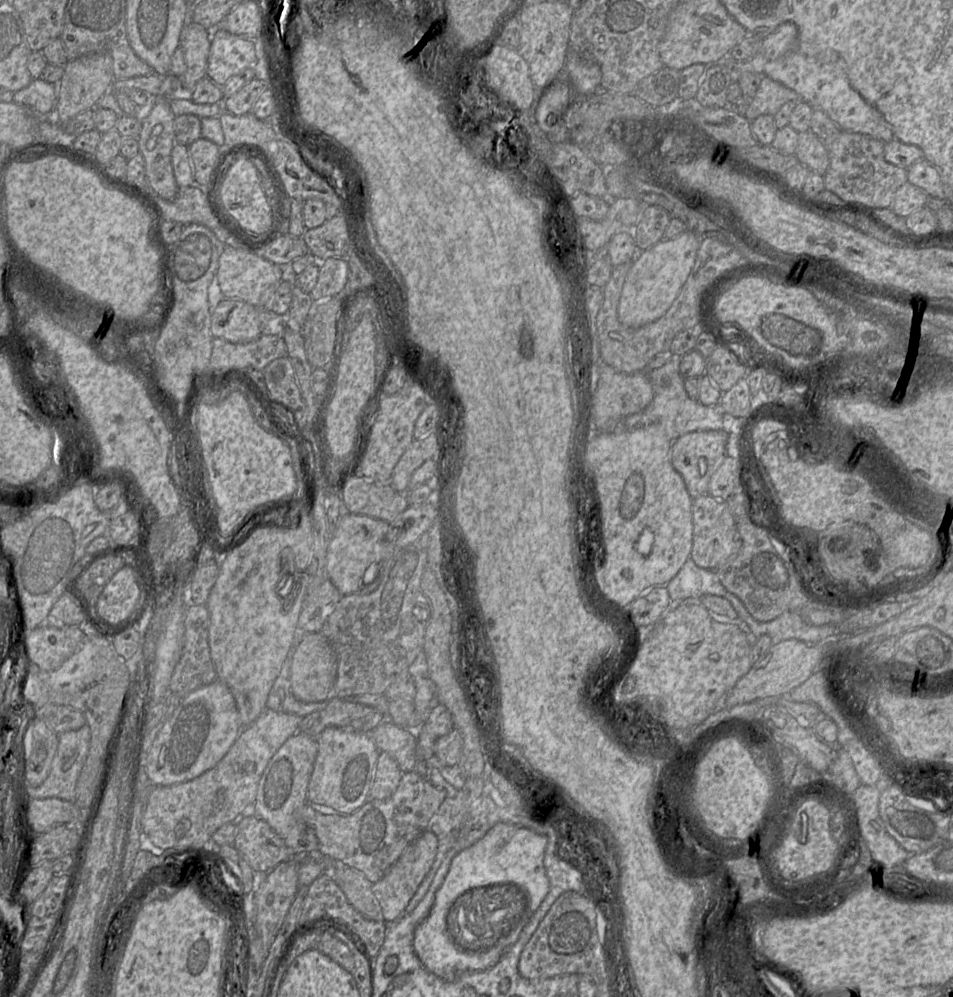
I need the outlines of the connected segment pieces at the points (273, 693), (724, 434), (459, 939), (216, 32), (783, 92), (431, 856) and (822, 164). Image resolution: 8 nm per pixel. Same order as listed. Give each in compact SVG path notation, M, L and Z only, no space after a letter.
M297 626L294 632L294 639L281 667L280 673L273 683L269 692L266 707L277 712L285 712L305 717L315 711L321 710L326 706L327 701L304 703L298 701L291 692L290 669L294 652L306 633Z
M730 429L689 432L673 441L671 461L673 467L682 476L692 500L708 494L712 475L726 458L726 444Z
M497 823L483 838L454 856L442 885L435 893L434 904L428 917L424 919L414 931L414 952L428 971L445 981L454 981L460 973L486 970L499 962L507 949L509 949L518 940L522 929L538 909L549 891L549 880L546 875L543 862L546 846L547 839L545 836L539 835L522 826Z
M219 26L211 32L206 77L223 87L231 77L253 67L255 59L253 40L232 34Z
M762 76L755 96L744 114L748 121L753 121L760 115L774 116L788 101L799 101L798 94L783 84L768 76Z
M429 830L424 831L404 850L386 874L379 881L372 884L371 890L381 906L385 922L392 922L402 915L419 885L431 869L437 852L437 845L436 835Z
M812 132L799 133L795 151L799 163L822 176L829 166L829 156L824 143Z

